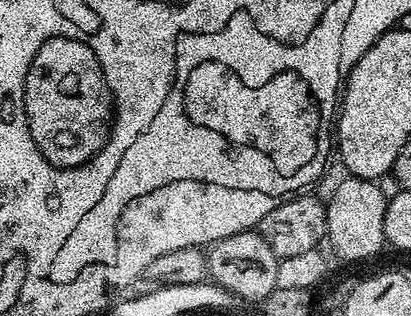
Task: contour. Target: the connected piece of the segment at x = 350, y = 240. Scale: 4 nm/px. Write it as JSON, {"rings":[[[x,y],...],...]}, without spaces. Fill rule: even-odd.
{"rings":[[[343,177],[335,187],[327,204],[327,237],[335,255],[347,263],[358,259],[371,259],[382,247],[385,247],[385,213],[387,212],[385,193],[381,193],[374,179],[356,179]]]}

